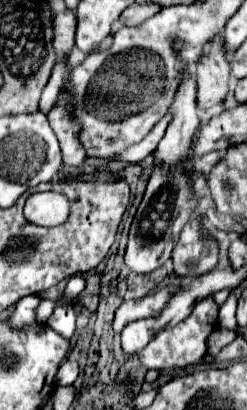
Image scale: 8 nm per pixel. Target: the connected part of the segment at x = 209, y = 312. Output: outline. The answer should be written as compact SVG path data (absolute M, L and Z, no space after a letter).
M205 296L203 300L199 300L195 304L193 312L183 322L179 322L177 326L159 330L159 334L147 344L147 348L143 348L137 354L139 360L141 360L141 364L147 366L147 368L153 368L153 370L185 368L185 366L199 364L203 360L205 352L207 352L207 338L209 338L209 334L217 326L217 312L219 312L219 306L213 300L213 296Z

